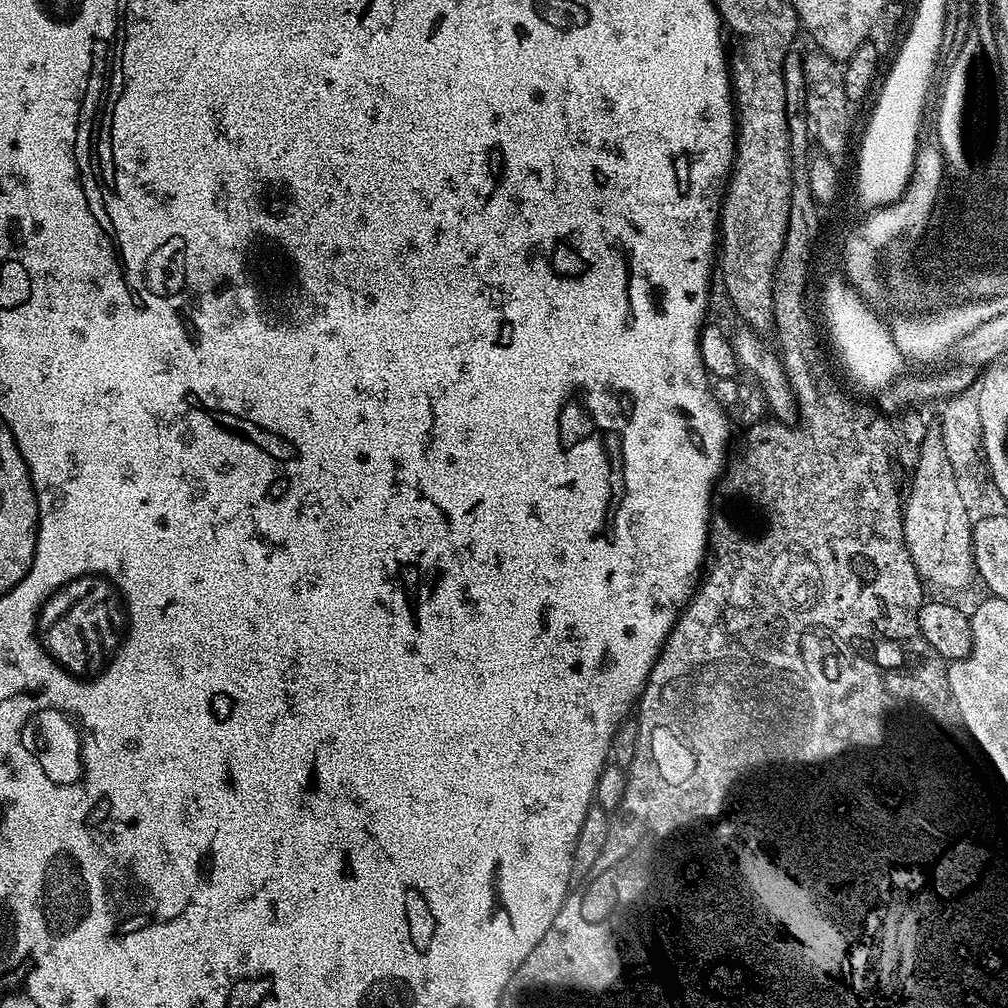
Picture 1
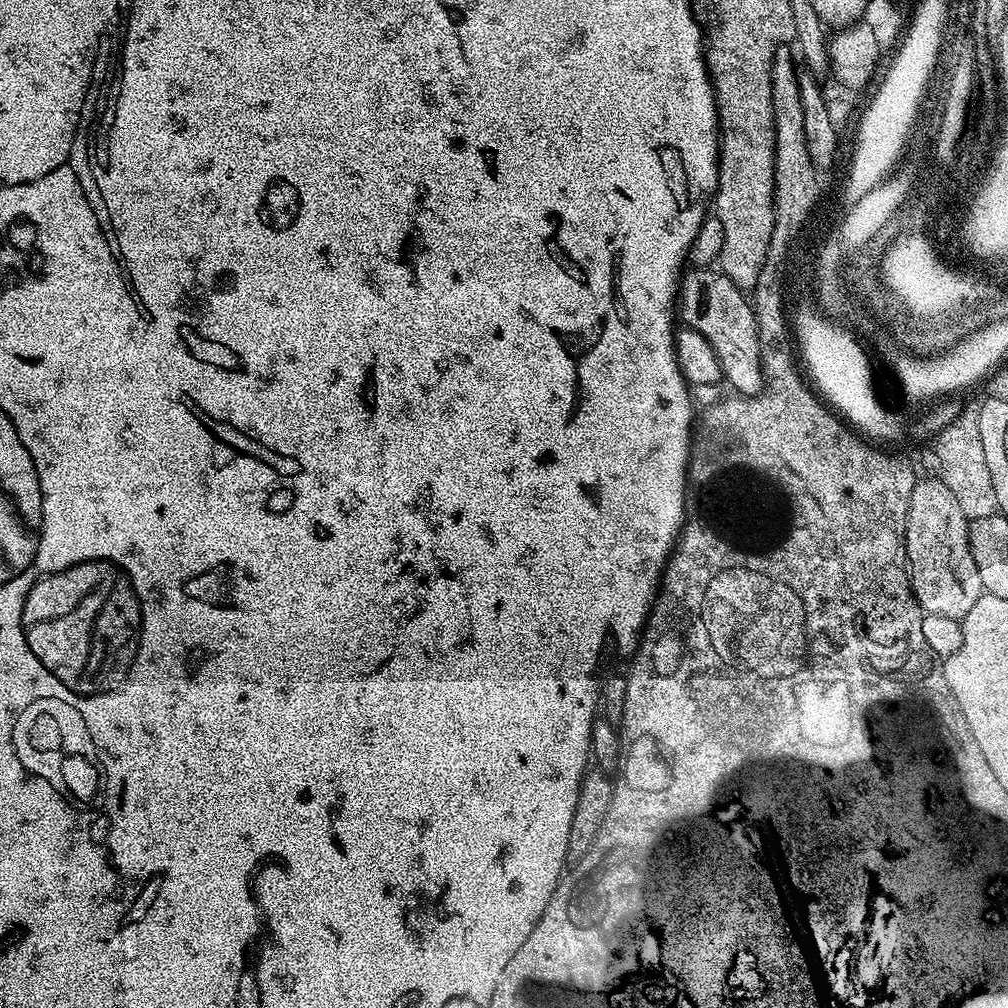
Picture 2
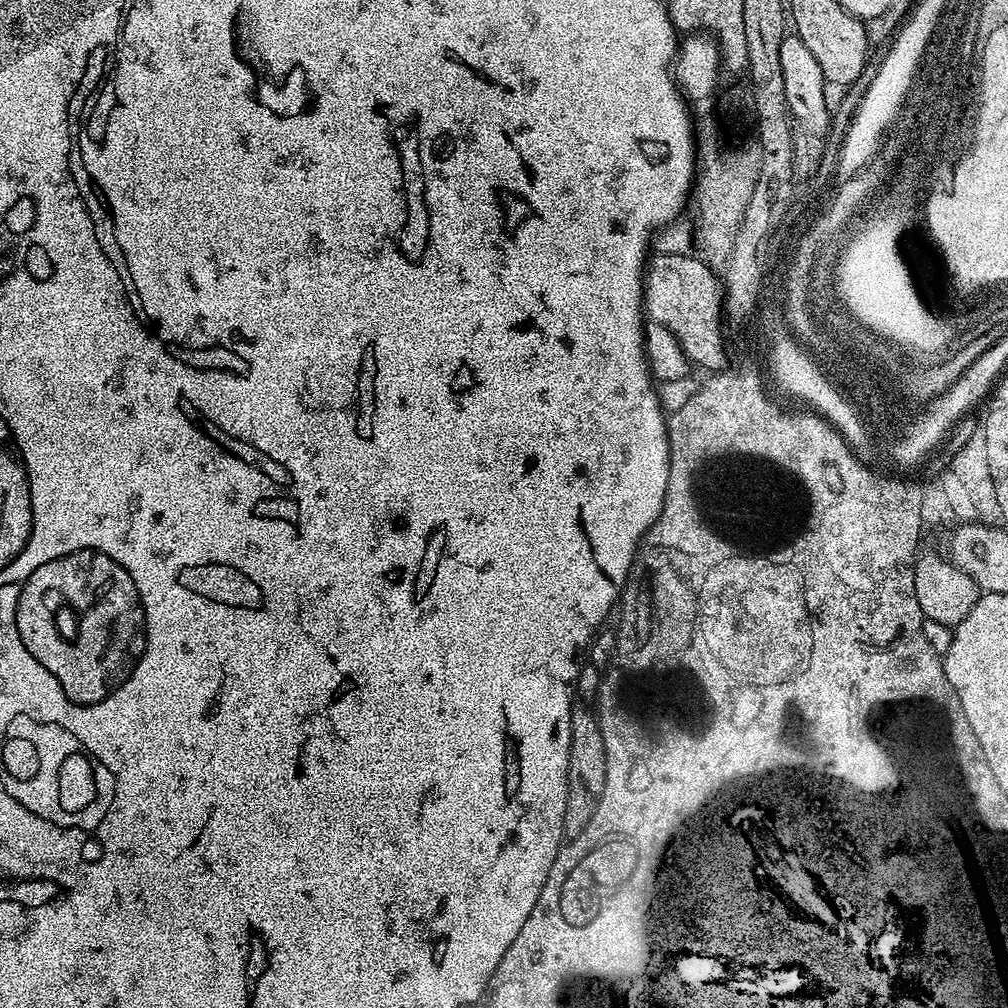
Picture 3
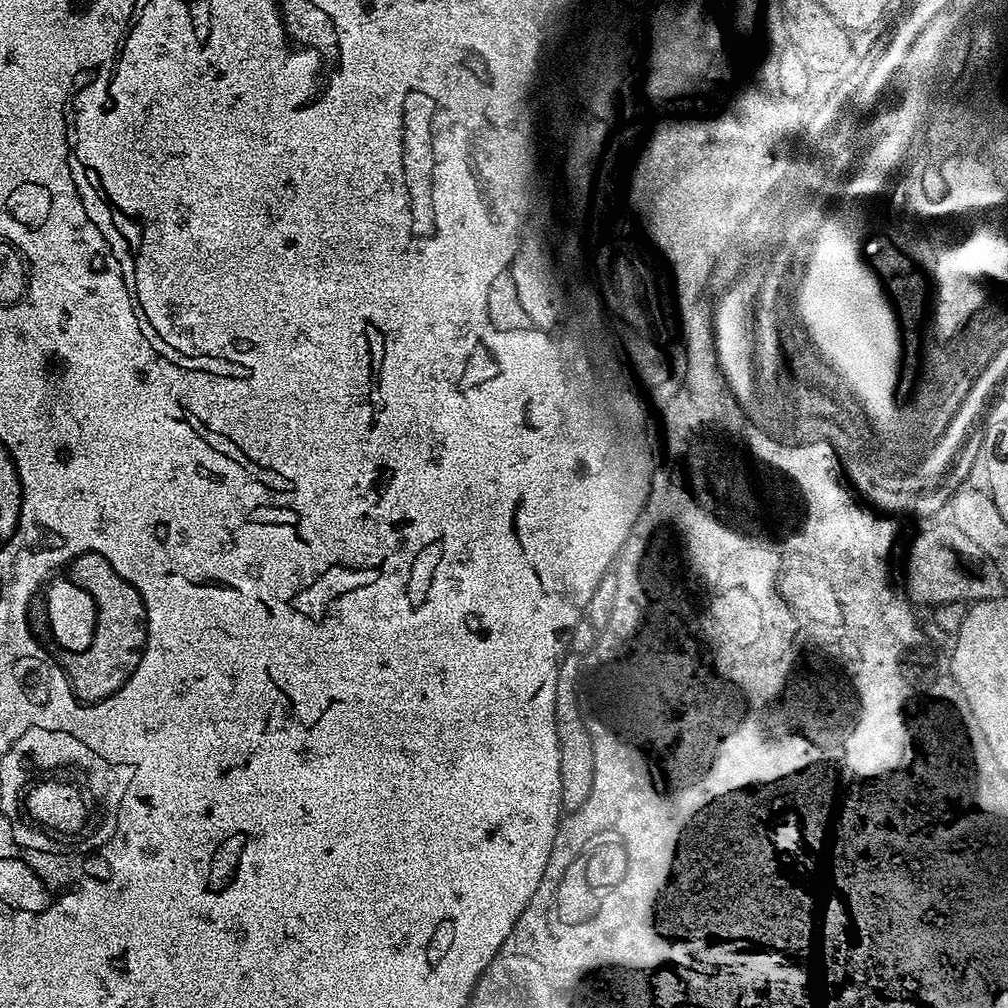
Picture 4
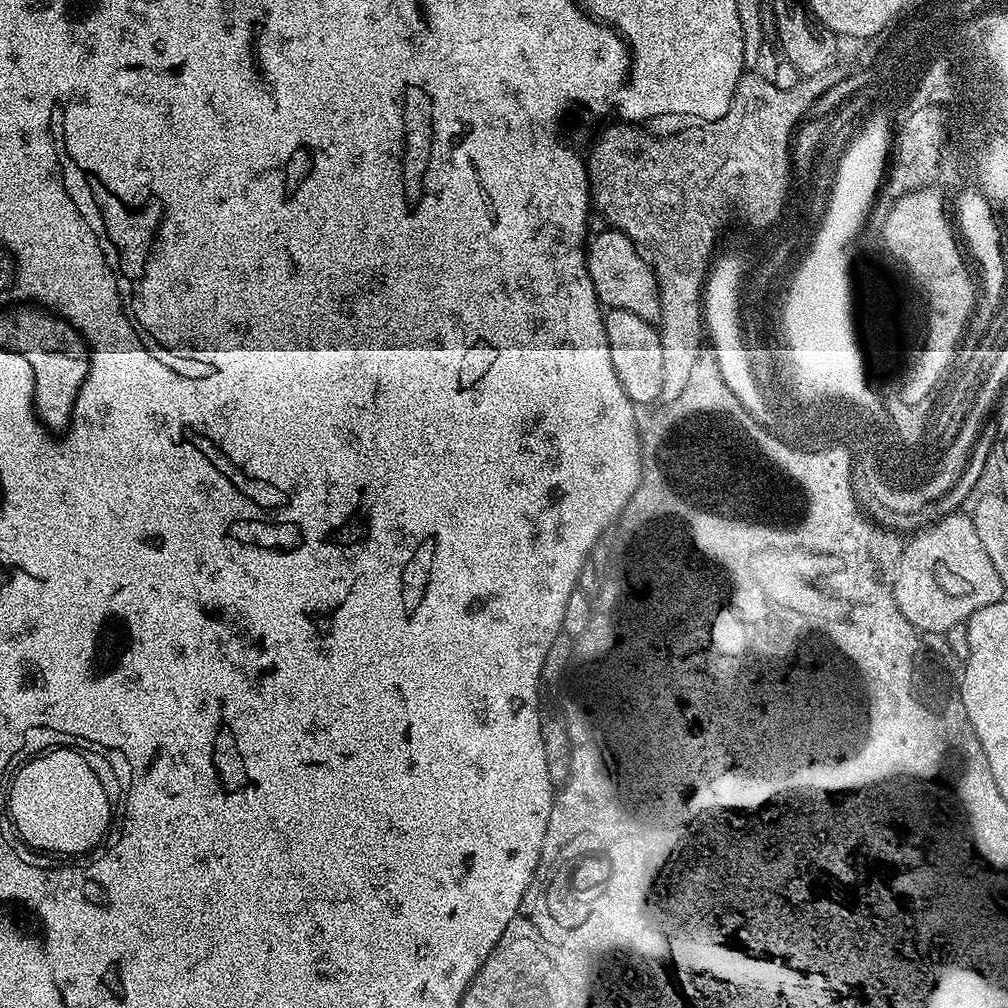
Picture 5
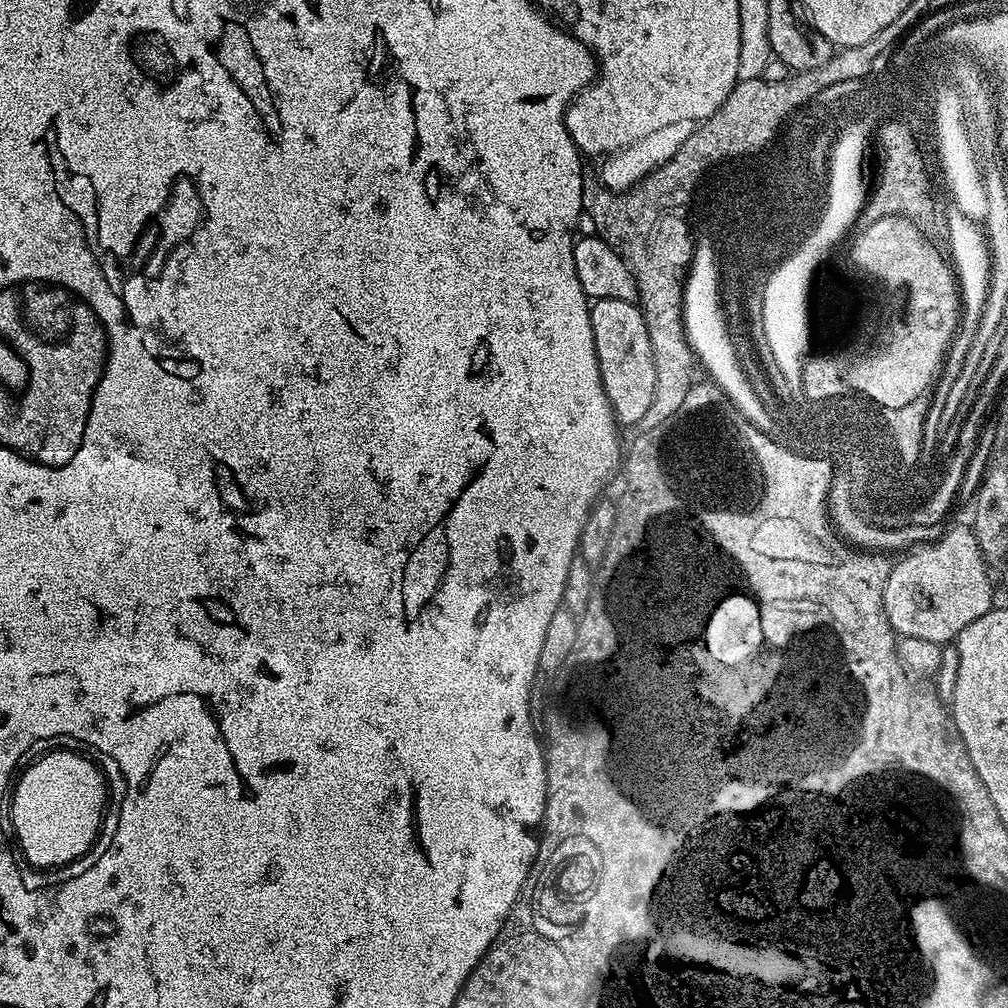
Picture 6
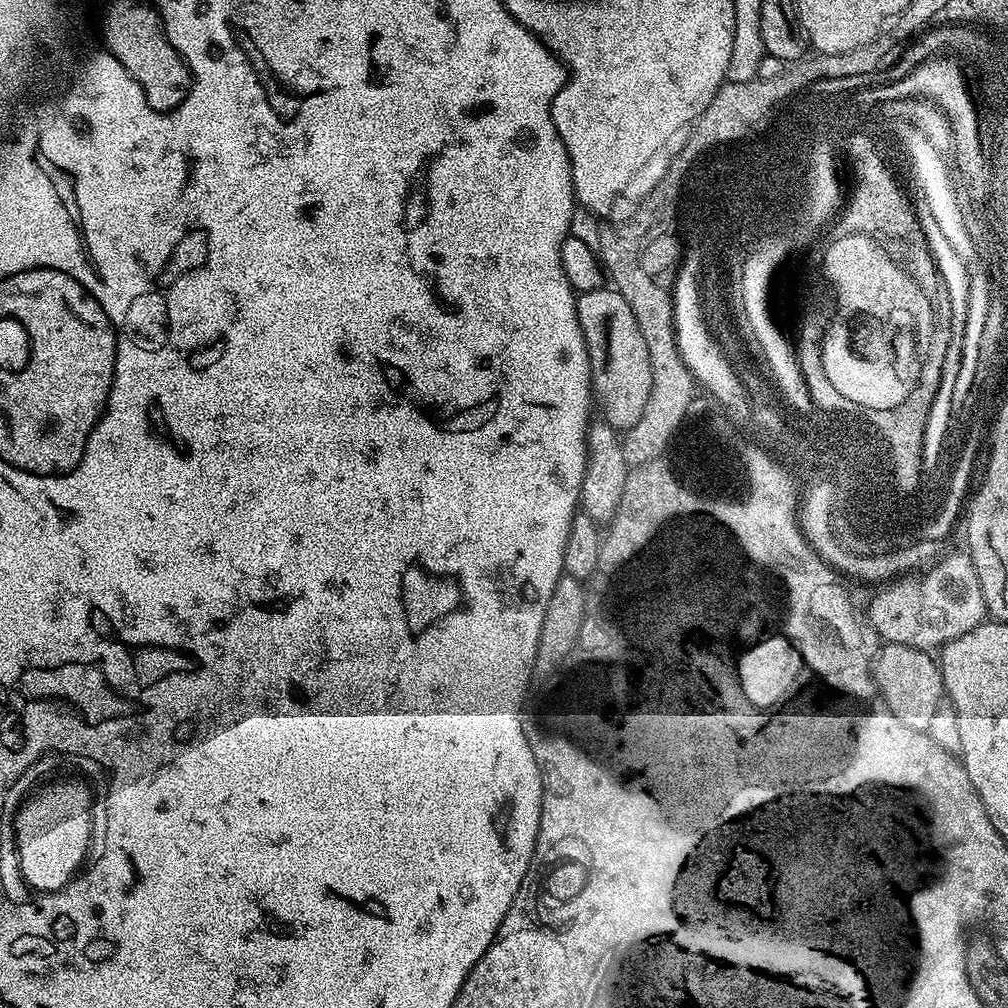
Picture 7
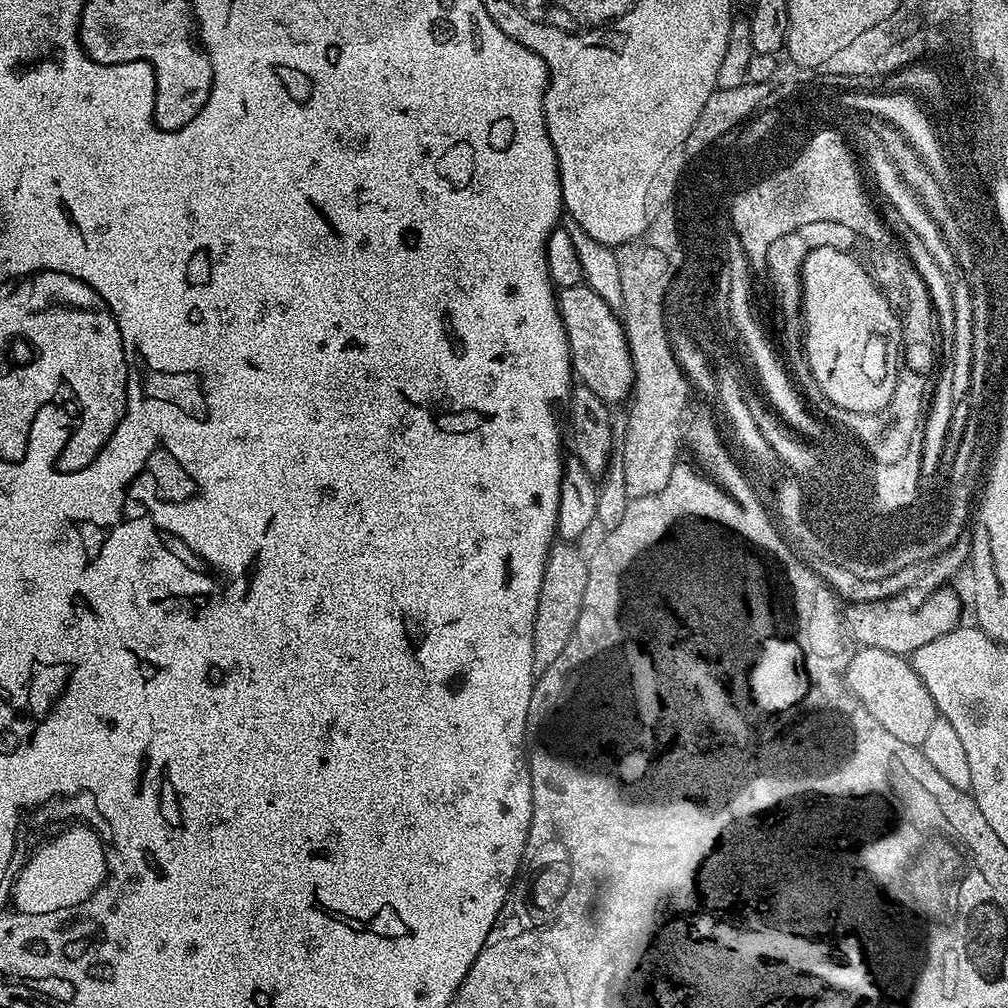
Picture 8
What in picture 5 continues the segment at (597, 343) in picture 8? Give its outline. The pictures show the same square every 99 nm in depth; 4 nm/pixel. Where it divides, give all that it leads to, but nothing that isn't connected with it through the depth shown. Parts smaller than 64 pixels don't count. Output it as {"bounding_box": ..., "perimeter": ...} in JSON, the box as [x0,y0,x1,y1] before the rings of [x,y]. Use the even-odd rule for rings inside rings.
{"bounding_box":[603,308,662,405],"perimeter":[[[609,308],[603,318],[610,362],[614,362],[614,374],[618,374],[622,390],[626,390],[633,405],[657,403],[662,390],[662,342],[657,325],[648,324],[638,315],[622,309]]]}

